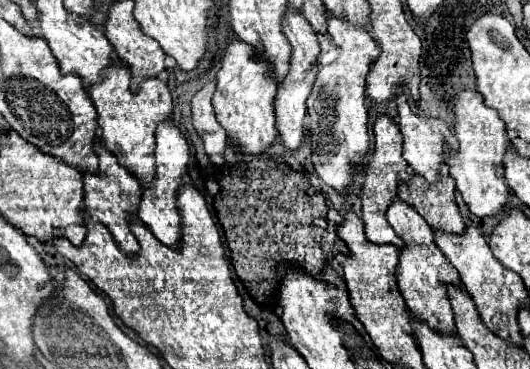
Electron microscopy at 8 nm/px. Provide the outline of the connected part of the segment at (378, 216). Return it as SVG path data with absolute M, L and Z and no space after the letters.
M378 116L374 124L374 152L370 154L370 162L364 168L364 188L362 188L362 222L366 238L374 244L392 244L396 248L404 248L404 242L396 236L392 226L386 220L388 206L396 200L398 184L408 182L412 178L412 172L408 168L408 162L402 158L402 134L398 126L388 116Z

